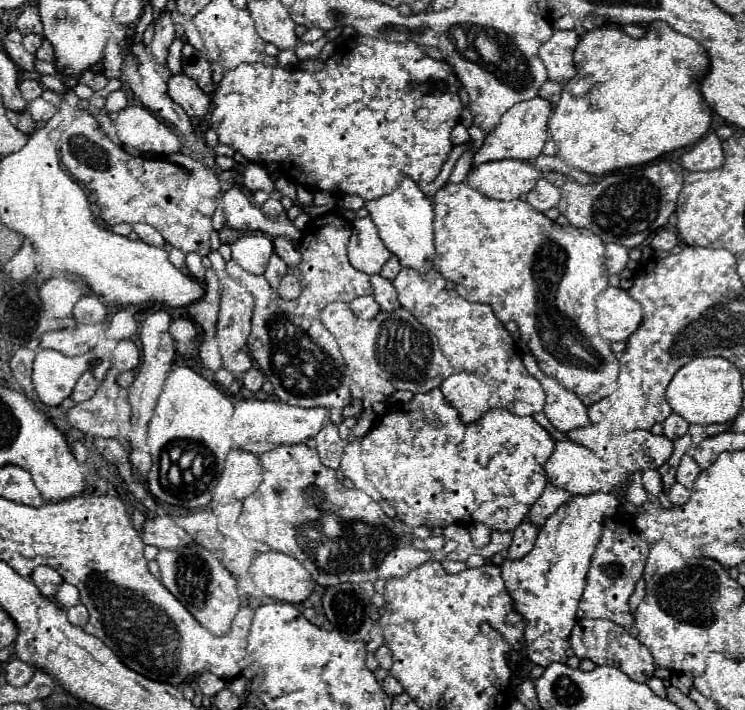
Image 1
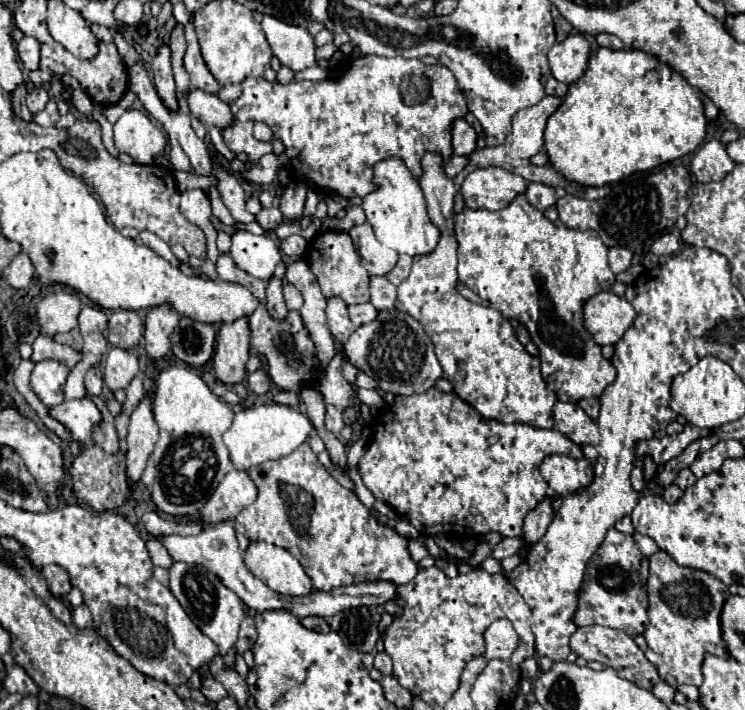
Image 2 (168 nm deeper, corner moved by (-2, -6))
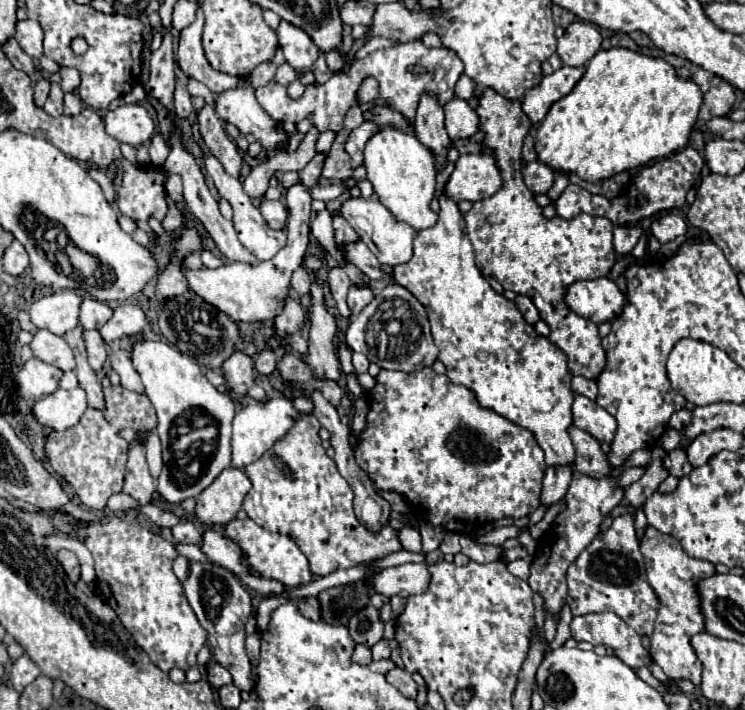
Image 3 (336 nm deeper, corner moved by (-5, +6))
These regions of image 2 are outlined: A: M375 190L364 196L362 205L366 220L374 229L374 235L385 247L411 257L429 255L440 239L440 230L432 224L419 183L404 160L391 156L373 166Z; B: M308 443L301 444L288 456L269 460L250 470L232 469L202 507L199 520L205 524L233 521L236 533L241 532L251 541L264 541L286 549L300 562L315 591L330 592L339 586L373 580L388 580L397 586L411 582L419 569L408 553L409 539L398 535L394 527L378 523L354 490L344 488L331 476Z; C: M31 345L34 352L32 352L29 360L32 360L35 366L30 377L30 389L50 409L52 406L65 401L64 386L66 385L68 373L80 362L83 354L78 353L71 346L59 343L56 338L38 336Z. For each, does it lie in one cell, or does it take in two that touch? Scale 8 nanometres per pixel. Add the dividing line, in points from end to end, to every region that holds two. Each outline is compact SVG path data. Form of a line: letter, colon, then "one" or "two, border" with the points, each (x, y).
A: one
B: two, border (247, 471), (247, 475), (255, 485), (257, 493), (255, 498), (235, 517), (234, 521)
C: two, border (35, 363), (37, 361), (53, 359), (63, 363), (69, 369)

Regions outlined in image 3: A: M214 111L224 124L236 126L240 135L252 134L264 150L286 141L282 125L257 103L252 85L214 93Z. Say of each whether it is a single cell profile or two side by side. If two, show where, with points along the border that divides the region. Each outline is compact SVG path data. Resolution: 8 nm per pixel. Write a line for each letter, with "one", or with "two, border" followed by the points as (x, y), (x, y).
A: one

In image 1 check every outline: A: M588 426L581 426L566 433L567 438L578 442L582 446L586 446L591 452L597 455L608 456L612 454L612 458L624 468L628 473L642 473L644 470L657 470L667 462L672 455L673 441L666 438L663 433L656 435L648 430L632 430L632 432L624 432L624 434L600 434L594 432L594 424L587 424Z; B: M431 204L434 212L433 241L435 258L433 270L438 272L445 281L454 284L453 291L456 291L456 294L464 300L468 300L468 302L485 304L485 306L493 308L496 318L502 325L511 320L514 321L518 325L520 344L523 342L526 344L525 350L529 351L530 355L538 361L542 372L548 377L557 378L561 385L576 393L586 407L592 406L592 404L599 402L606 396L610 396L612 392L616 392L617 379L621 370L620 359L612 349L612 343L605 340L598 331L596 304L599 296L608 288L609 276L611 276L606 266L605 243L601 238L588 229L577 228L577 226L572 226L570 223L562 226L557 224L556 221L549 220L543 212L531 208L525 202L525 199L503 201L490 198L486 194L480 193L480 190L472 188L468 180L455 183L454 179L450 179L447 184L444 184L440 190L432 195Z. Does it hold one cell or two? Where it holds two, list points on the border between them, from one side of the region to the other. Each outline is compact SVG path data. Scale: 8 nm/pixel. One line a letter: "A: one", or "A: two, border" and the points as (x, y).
A: one
B: one

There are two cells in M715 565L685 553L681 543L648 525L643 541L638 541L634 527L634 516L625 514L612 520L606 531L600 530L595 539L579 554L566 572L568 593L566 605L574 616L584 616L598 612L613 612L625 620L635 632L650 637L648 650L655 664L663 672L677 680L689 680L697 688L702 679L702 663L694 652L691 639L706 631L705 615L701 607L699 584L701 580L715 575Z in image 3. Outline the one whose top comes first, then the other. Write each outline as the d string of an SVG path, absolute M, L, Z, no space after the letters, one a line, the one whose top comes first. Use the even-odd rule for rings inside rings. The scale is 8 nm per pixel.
M629 514L618 516L618 518L612 520L609 529L606 529L606 531L600 530L591 544L569 566L566 579L568 585L566 605L571 610L573 617L606 611L613 612L622 620L625 620L631 628L634 628L637 634L651 637L655 617L657 617L659 599L657 599L655 591L647 581L644 558L640 551L640 541L638 541L634 527L634 516Z
M650 525L645 531L643 541L640 541L640 551L644 558L647 581L659 599L657 617L648 647L651 657L667 677L675 681L689 680L699 688L702 663L694 652L691 639L700 632L706 631L698 587L701 580L716 574L715 565L708 560L689 556L673 536L663 534Z

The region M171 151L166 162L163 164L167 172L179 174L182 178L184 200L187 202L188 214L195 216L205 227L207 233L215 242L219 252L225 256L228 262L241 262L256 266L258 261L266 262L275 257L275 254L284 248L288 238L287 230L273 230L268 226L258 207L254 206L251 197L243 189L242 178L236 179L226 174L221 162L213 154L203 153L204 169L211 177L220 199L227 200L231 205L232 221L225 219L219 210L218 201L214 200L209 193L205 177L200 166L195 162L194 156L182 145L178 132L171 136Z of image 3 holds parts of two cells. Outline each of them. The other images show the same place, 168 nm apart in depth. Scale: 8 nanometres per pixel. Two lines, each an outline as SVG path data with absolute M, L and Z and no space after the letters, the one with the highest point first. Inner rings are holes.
M178 132L172 134L170 141L171 151L163 167L167 172L172 172L173 174L179 174L179 176L181 176L183 181L184 200L187 202L187 208L189 208L188 214L190 216L195 216L196 219L203 224L202 226L205 227L205 230L209 233L213 242L215 242L215 246L218 248L219 252L225 256L226 261L241 262L249 264L250 266L256 266L258 264L257 258L239 242L233 222L225 219L221 215L218 201L214 200L212 194L209 193L200 166L195 162L194 156L182 145Z
M203 153L203 162L205 172L207 172L206 174L208 174L212 182L214 182L220 199L227 200L227 203L231 205L233 211L232 222L239 242L241 242L258 261L266 262L267 260L271 260L281 248L284 248L288 238L287 230L273 230L268 226L261 211L259 211L258 207L254 206L251 197L249 197L243 189L242 178L236 179L227 175L223 165L221 165L221 162L219 162L213 154Z

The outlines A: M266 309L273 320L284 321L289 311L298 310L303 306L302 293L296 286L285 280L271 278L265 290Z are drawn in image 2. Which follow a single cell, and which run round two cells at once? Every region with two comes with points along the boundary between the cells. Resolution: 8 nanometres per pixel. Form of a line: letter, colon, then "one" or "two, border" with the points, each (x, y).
A: two, border (284, 280), (282, 282), (282, 297), (288, 311)

